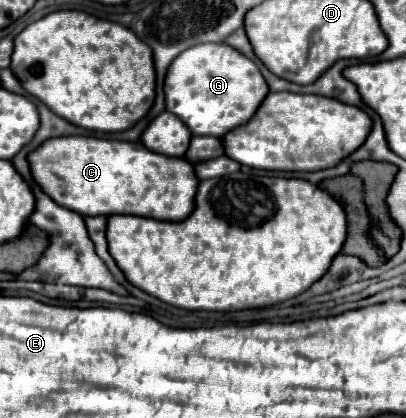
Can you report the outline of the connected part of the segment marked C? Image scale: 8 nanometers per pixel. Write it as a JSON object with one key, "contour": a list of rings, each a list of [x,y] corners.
{"contour":[[[61,136],[49,138],[27,156],[33,180],[45,190],[59,206],[79,212],[81,216],[111,216],[133,214],[155,220],[177,222],[193,212],[193,192],[197,190],[197,176],[193,176],[193,164],[185,158],[171,158],[147,150],[141,142],[119,142],[93,136]]]}

